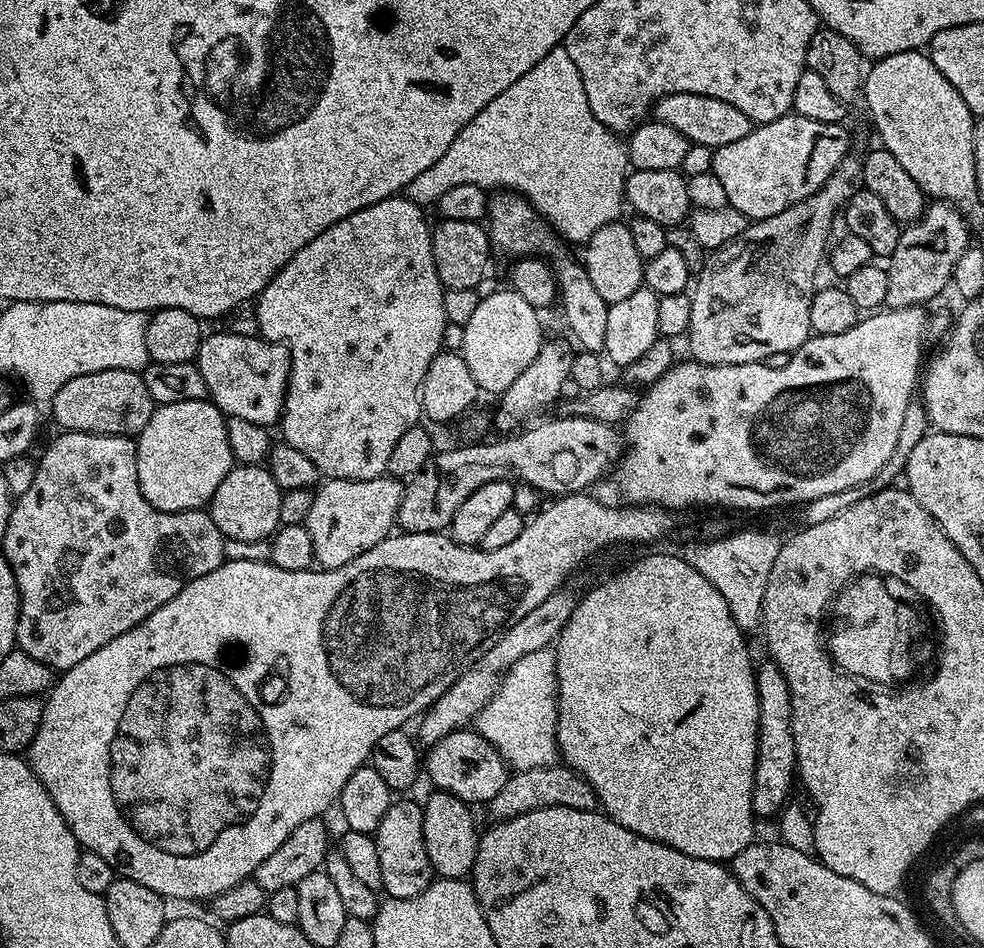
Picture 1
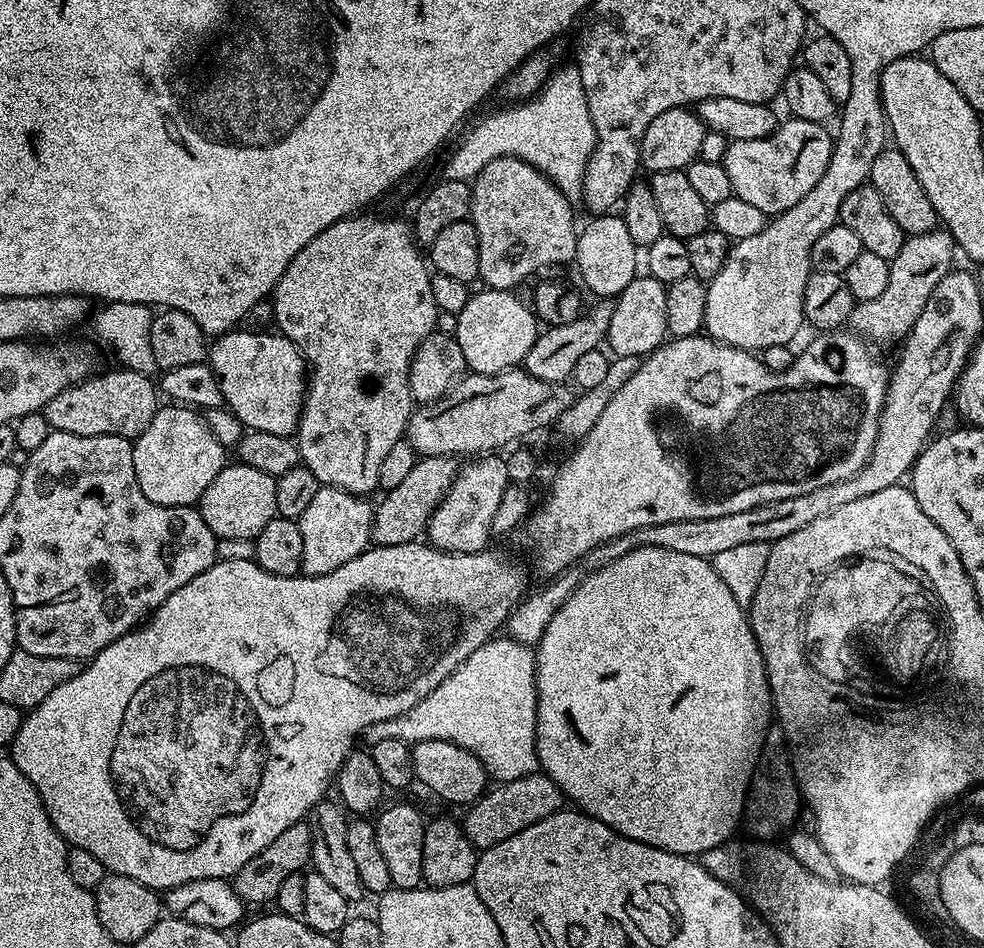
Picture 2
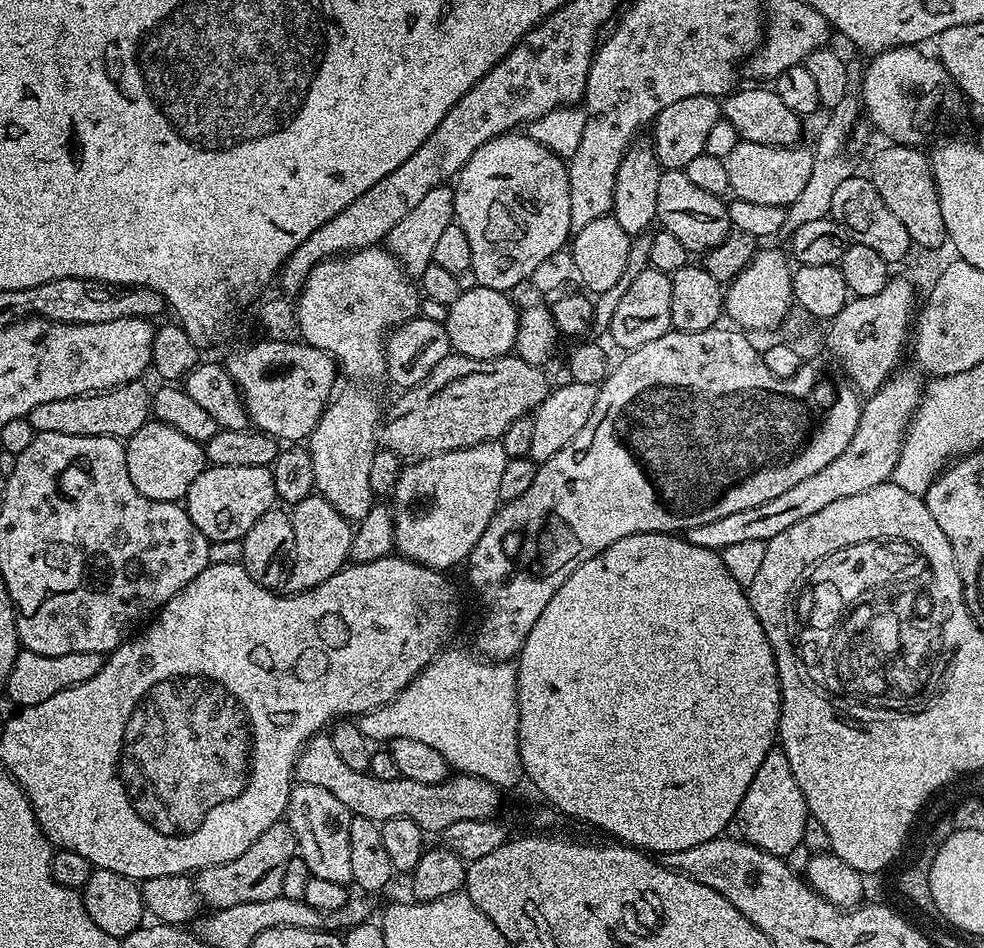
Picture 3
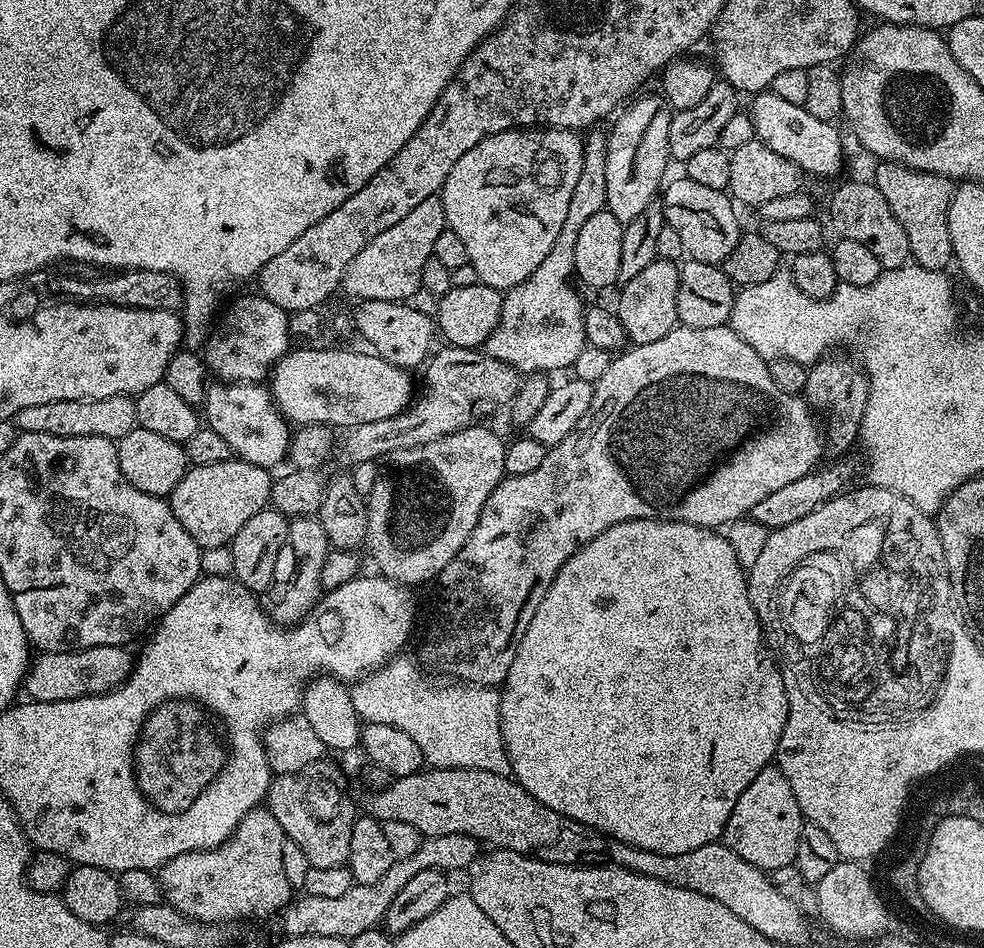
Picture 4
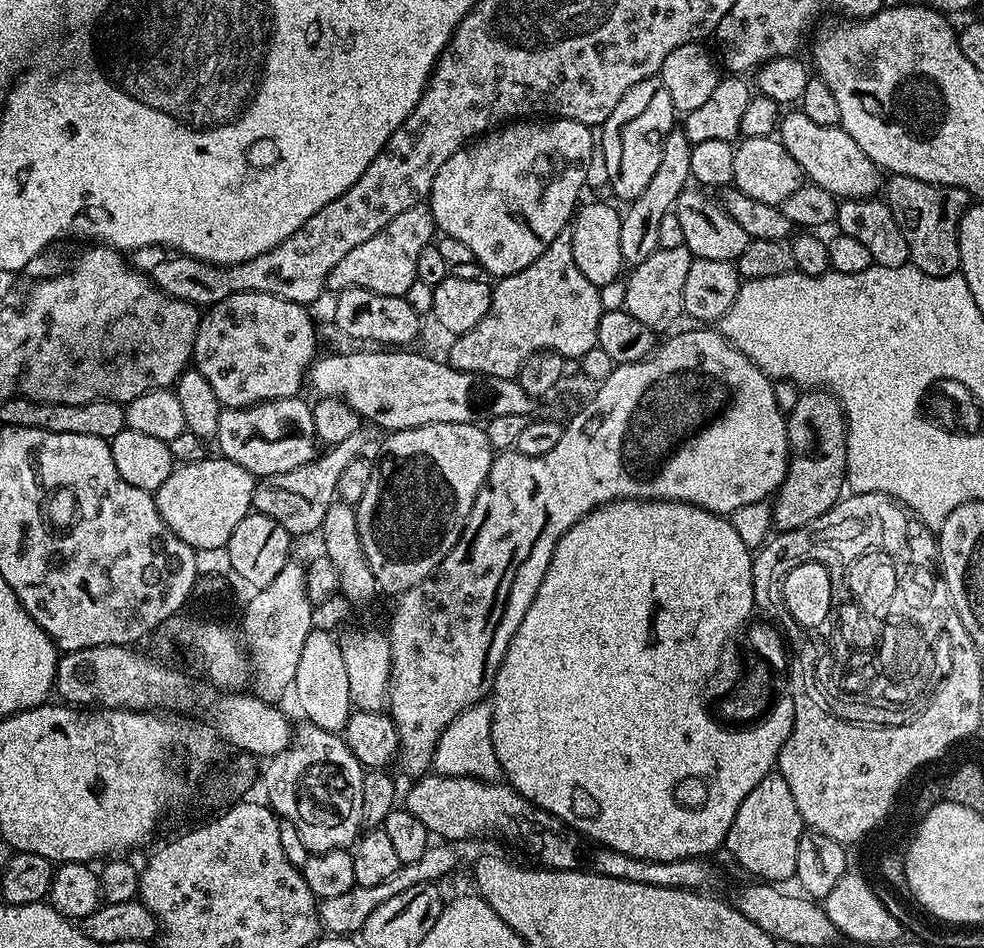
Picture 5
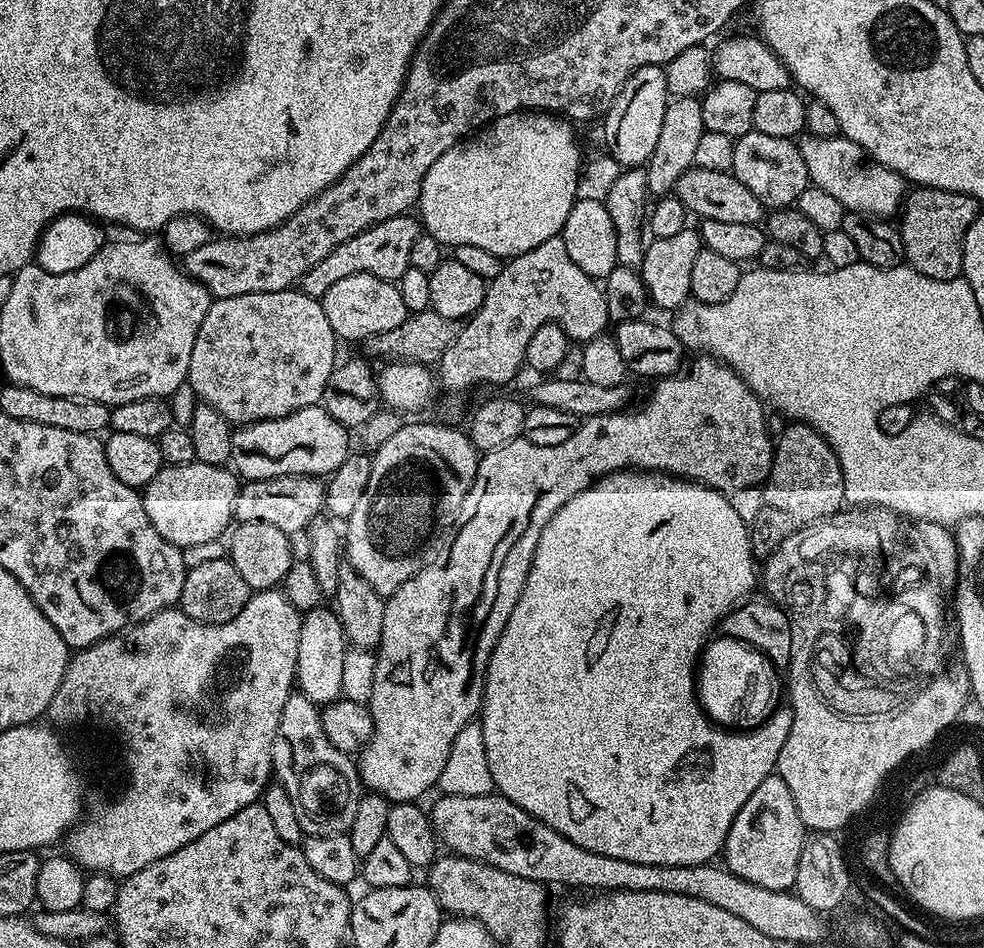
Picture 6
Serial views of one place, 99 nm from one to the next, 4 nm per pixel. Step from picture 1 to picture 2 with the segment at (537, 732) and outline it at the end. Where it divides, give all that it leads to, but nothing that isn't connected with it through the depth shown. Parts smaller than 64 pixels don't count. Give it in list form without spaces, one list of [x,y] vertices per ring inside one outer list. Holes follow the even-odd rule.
[[[493,638],[488,640],[466,662],[459,664],[453,672],[422,702],[410,706],[406,714],[382,722],[374,722],[365,730],[362,740],[365,745],[382,742],[385,738],[398,738],[410,746],[419,740],[441,740],[462,746],[482,762],[485,772],[493,781],[517,780],[533,775],[537,771],[536,759],[536,649],[519,644],[511,638]]]

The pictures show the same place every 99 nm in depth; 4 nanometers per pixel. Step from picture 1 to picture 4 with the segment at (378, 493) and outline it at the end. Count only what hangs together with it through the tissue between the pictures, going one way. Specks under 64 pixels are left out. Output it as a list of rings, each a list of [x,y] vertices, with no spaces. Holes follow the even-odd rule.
[[[298,516],[289,523],[287,547],[290,552],[292,548],[292,556],[297,560],[296,569],[293,570],[292,577],[285,584],[273,583],[262,600],[264,611],[277,626],[299,624],[311,612],[322,595],[320,586],[322,566],[325,565],[330,551],[326,530],[322,530],[319,519],[312,516]]]

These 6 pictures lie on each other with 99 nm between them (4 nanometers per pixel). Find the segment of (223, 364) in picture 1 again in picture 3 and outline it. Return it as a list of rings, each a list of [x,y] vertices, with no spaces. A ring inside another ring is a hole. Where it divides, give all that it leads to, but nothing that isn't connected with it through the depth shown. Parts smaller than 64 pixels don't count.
[[[260,338],[257,344],[234,353],[226,360],[226,367],[244,398],[244,410],[248,413],[249,421],[259,431],[274,437],[277,442],[307,441],[337,387],[338,365],[332,355],[303,342],[278,342]]]

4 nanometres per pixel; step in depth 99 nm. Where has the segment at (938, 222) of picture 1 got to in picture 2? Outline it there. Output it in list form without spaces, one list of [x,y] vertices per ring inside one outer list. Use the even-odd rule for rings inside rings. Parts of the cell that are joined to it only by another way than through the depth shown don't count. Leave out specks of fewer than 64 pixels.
[[[933,230],[926,234],[908,236],[902,250],[898,250],[898,254],[890,262],[890,282],[886,282],[886,290],[882,290],[878,298],[859,301],[853,307],[850,317],[851,331],[869,341],[903,341],[914,322],[918,322],[922,306],[926,306],[930,294],[934,294],[934,286],[942,282],[947,272],[953,271],[952,255],[957,255],[957,252],[957,246],[947,230]]]

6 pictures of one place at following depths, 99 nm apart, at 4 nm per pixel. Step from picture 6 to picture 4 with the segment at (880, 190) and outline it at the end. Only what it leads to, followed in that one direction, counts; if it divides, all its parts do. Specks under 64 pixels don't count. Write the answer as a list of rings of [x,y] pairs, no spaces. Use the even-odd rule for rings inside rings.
[[[771,90],[757,92],[751,97],[750,115],[756,131],[756,139],[774,154],[782,154],[790,162],[799,166],[801,173],[812,176],[836,176],[844,164],[844,144],[840,141],[837,125],[830,120],[814,118],[804,109],[803,104],[786,102]]]

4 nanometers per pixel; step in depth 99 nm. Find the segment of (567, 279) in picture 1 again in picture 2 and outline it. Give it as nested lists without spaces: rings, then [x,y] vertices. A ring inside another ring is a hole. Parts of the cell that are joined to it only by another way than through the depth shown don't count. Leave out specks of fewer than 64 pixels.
[[[503,156],[486,164],[471,181],[471,186],[470,219],[478,234],[479,279],[485,280],[488,288],[512,290],[517,287],[515,284],[522,283],[531,274],[532,268],[571,265],[575,261],[578,224],[572,221],[573,205],[550,183],[548,177],[540,175],[532,165],[525,164],[515,156]]]

